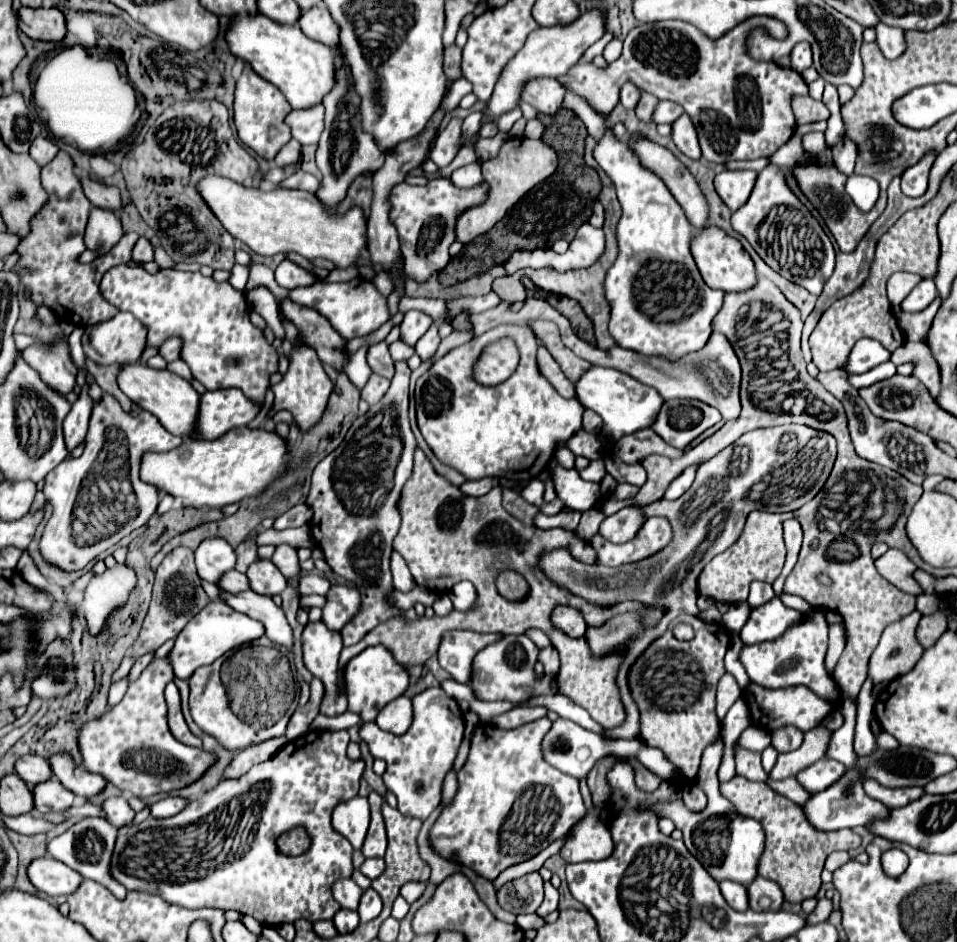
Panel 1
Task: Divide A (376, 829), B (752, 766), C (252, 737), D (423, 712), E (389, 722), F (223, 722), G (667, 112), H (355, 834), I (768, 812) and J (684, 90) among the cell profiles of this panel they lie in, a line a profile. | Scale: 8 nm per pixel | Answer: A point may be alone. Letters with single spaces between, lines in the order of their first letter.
A
B
C F
D
E
G
H
I
J

